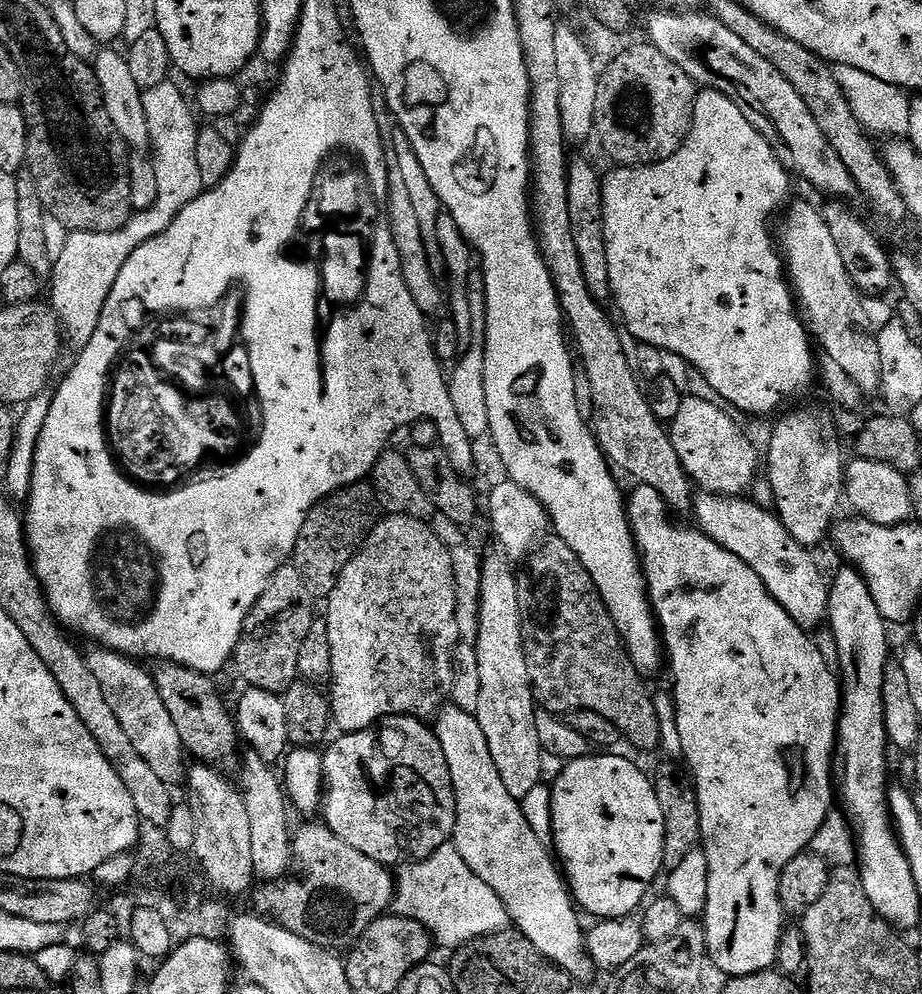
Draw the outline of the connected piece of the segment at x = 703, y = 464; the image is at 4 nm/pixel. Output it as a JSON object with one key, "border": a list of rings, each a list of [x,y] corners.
{"border":[[[685,395],[678,414],[670,421],[670,435],[672,445],[686,470],[689,480],[697,489],[712,492],[715,496],[743,497],[757,483],[756,471],[761,471],[762,456],[757,446],[753,443],[751,435],[736,425],[736,420],[731,416],[731,411],[723,412],[721,405],[714,401],[704,401],[692,395]]]}

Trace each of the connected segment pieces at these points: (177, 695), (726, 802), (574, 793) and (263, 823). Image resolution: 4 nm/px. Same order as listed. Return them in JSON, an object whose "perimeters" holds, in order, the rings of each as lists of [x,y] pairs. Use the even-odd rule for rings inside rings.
{"perimeters":[[[[164,662],[155,669],[158,694],[162,694],[162,702],[174,722],[174,730],[178,730],[178,738],[182,738],[182,746],[189,757],[201,764],[224,766],[224,763],[236,752],[238,745],[238,729],[233,713],[224,705],[220,692],[211,675],[195,672],[180,664]]],[[[642,483],[635,485],[632,496],[627,497],[626,507],[628,509],[628,522],[632,526],[632,535],[636,537],[636,546],[642,553],[642,567],[644,569],[644,578],[648,581],[648,599],[652,601],[652,610],[658,617],[658,627],[662,633],[662,644],[666,649],[667,659],[672,660],[672,680],[676,683],[676,736],[680,739],[680,748],[684,751],[683,763],[686,765],[687,771],[690,773],[696,786],[696,801],[700,807],[700,844],[706,858],[706,866],[708,867],[708,889],[706,890],[706,906],[702,913],[702,923],[704,925],[704,933],[706,934],[706,942],[708,943],[708,960],[720,972],[725,972],[725,977],[731,978],[734,976],[749,976],[750,974],[758,974],[759,972],[769,971],[777,963],[780,955],[780,937],[786,931],[784,919],[786,913],[784,907],[780,904],[780,879],[782,878],[782,870],[786,870],[786,866],[796,857],[799,852],[805,851],[811,845],[812,839],[819,831],[827,814],[834,808],[832,802],[832,792],[834,796],[834,753],[838,748],[838,729],[840,726],[840,710],[842,707],[842,684],[838,679],[837,673],[828,669],[828,664],[824,661],[824,656],[820,653],[820,648],[811,640],[809,633],[798,626],[798,622],[794,622],[794,618],[790,618],[790,614],[786,614],[786,610],[782,610],[782,606],[778,604],[775,598],[766,590],[766,586],[762,582],[762,578],[758,578],[758,574],[754,574],[754,570],[750,568],[742,560],[714,542],[707,536],[705,532],[692,528],[679,528],[678,525],[672,524],[673,517],[670,515],[670,509],[664,500],[658,494],[658,490],[654,490],[654,486],[646,486]]],[[[593,754],[581,760],[567,761],[561,767],[564,769],[556,784],[551,785],[551,843],[562,865],[562,875],[577,909],[600,920],[632,916],[635,908],[639,909],[645,903],[644,895],[651,890],[656,875],[664,868],[664,819],[653,777],[649,773],[647,776],[634,761],[612,755],[616,754]]],[[[245,751],[244,765],[240,768],[240,780],[238,787],[241,796],[246,802],[246,814],[250,814],[250,847],[251,856],[254,858],[254,870],[256,876],[264,882],[275,882],[289,871],[292,864],[292,838],[293,833],[288,832],[288,812],[290,804],[286,799],[285,789],[282,787],[282,780],[279,775],[272,773],[273,769],[264,761],[257,752]]]]}

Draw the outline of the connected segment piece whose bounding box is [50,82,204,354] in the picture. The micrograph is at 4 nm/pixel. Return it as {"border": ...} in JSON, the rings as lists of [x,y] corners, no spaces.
{"border":[[[172,83],[159,84],[143,93],[150,152],[154,157],[152,165],[158,176],[158,196],[154,198],[154,206],[141,212],[133,211],[132,217],[113,232],[71,233],[62,254],[54,257],[50,277],[50,307],[60,321],[63,343],[72,354],[79,354],[88,345],[90,338],[94,338],[94,330],[98,330],[104,303],[118,278],[118,270],[126,266],[126,258],[130,258],[130,254],[138,250],[138,246],[162,234],[162,230],[166,230],[166,226],[170,226],[178,213],[190,202],[194,202],[194,198],[204,188],[202,174],[198,174],[198,123],[192,117],[194,108],[189,97],[187,100],[180,93],[179,86]]]}

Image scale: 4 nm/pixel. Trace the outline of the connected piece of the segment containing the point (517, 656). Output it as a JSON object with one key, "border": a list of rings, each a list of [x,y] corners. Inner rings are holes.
{"border":[[[496,556],[489,560],[487,557],[482,564],[482,598],[478,638],[474,645],[482,690],[474,715],[478,726],[482,726],[482,734],[486,734],[486,746],[490,746],[494,766],[498,766],[506,790],[510,790],[515,800],[523,802],[526,794],[542,782],[540,771],[544,768],[545,757],[540,751],[536,729],[538,705],[532,699],[532,683],[526,670],[520,617],[522,588],[516,585],[516,576],[508,569],[509,561]]]}

